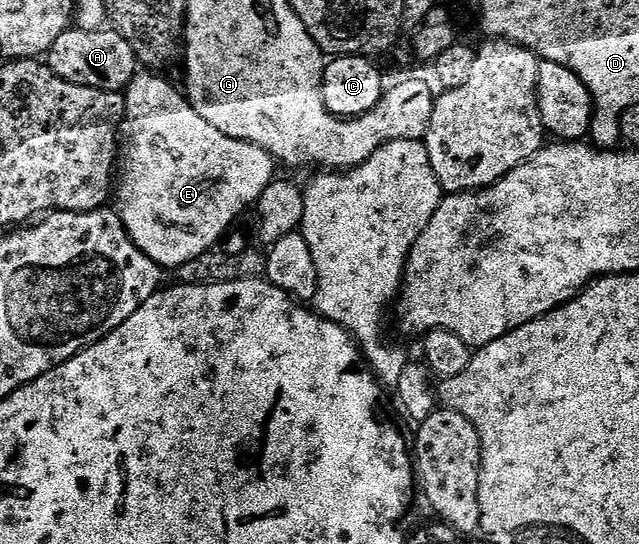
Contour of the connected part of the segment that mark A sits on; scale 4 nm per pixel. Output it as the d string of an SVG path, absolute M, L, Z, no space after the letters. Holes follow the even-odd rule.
M67 28L50 44L46 65L56 78L78 84L82 88L98 88L123 92L138 73L138 59L134 48L115 28L82 30ZM137 66L137 67L136 67Z

